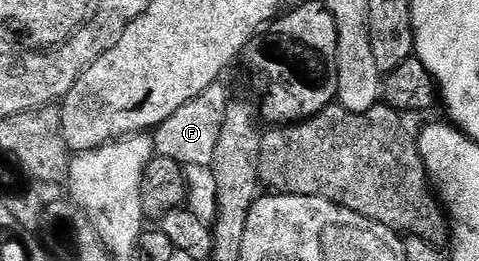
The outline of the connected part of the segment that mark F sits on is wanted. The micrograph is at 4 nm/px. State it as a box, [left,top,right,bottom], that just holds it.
[153,82,231,166]

